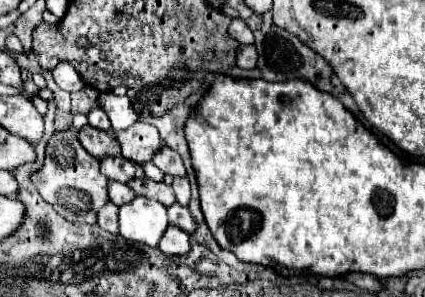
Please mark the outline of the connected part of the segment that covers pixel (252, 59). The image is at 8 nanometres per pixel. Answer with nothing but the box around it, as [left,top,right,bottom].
[237,45,257,69]

